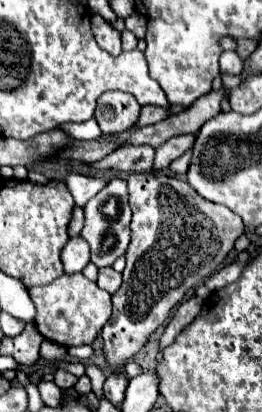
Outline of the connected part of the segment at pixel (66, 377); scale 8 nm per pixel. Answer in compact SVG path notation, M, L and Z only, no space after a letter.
M56 371L54 373L54 383L64 391L64 389L70 389L70 387L74 387L74 383L76 383L78 379L72 375L72 373L68 373L68 371Z

